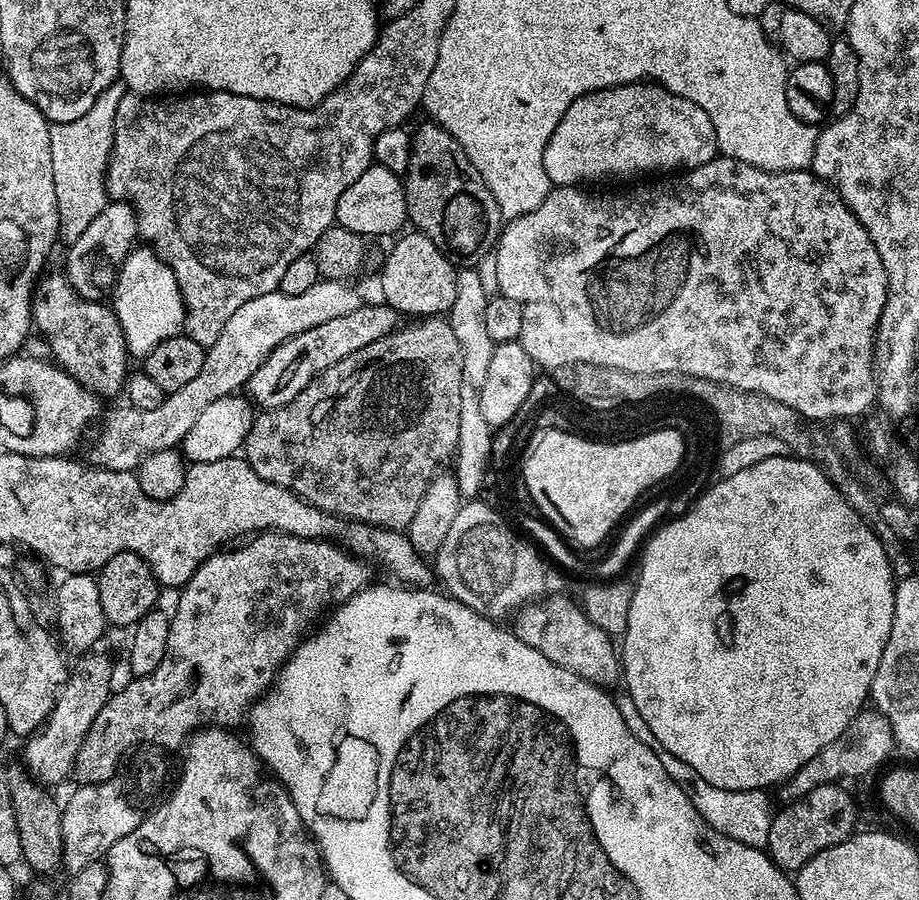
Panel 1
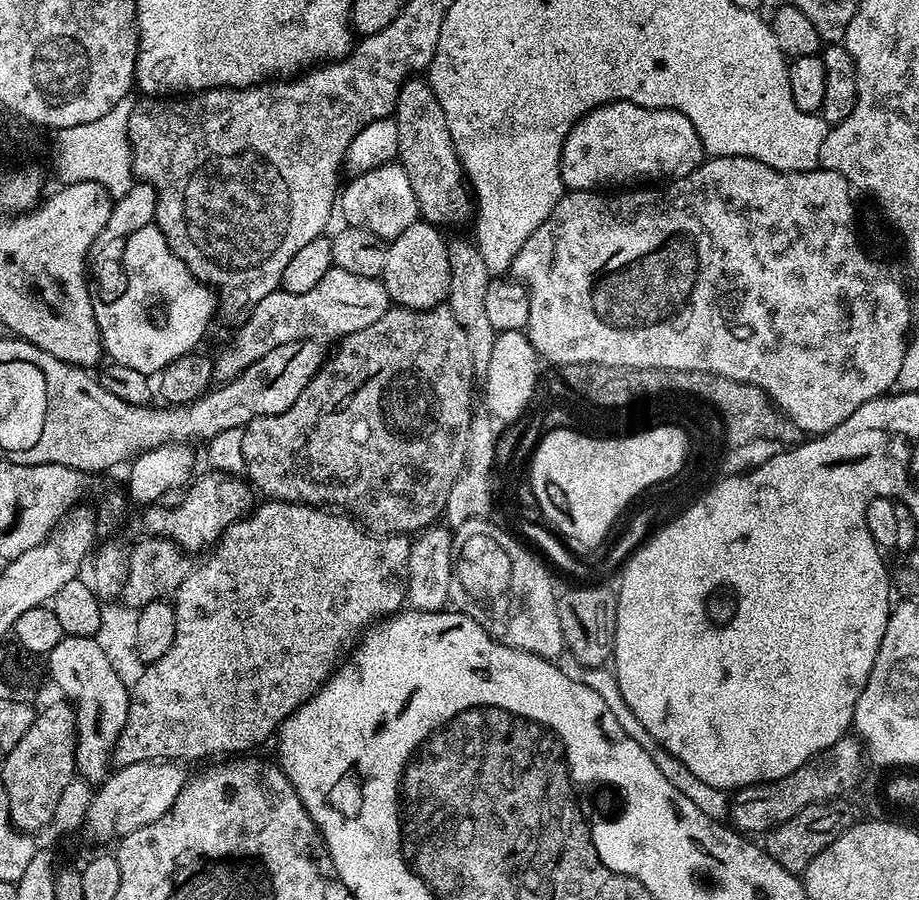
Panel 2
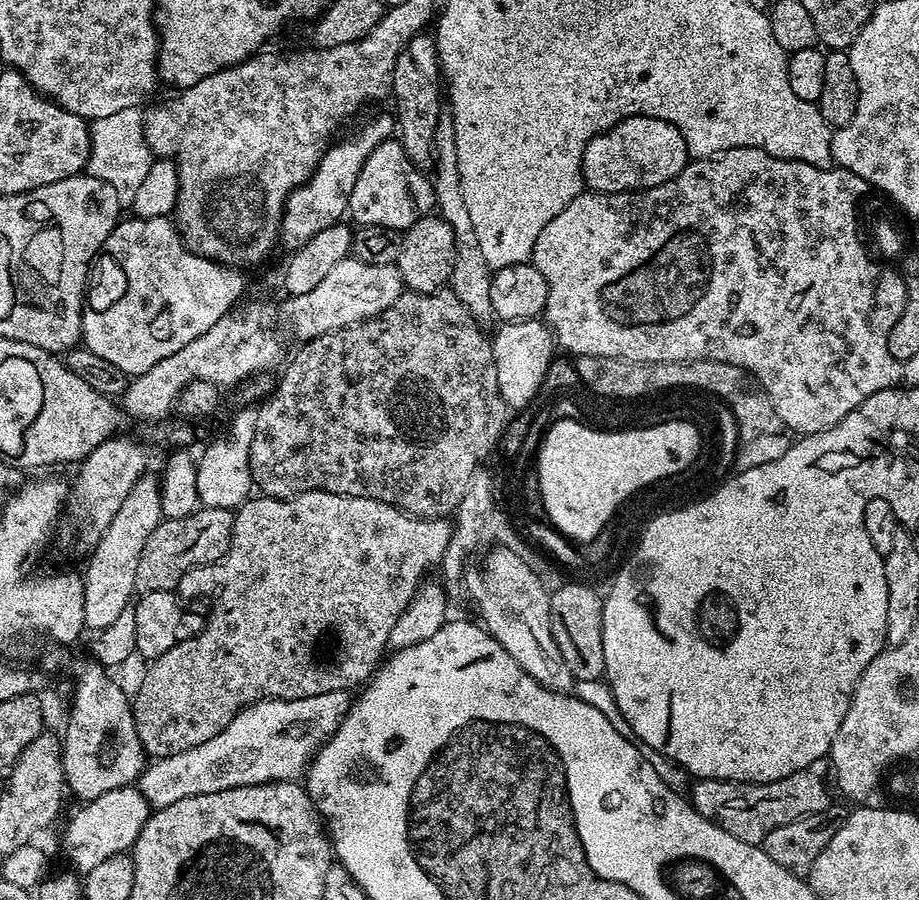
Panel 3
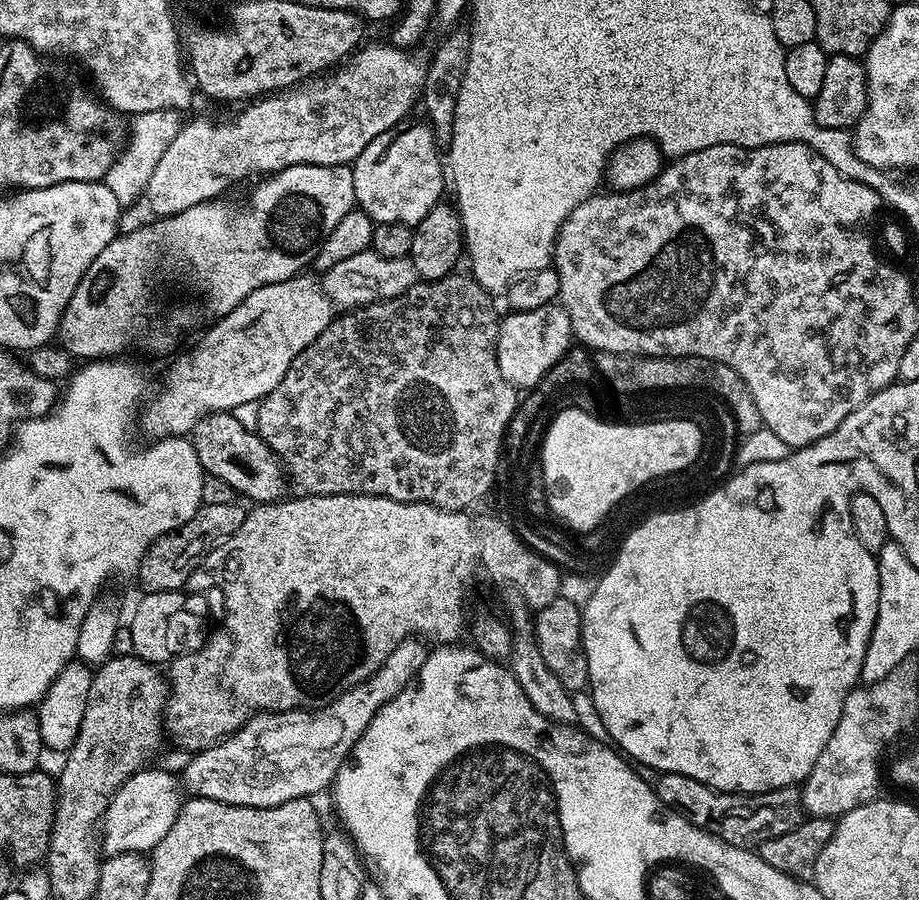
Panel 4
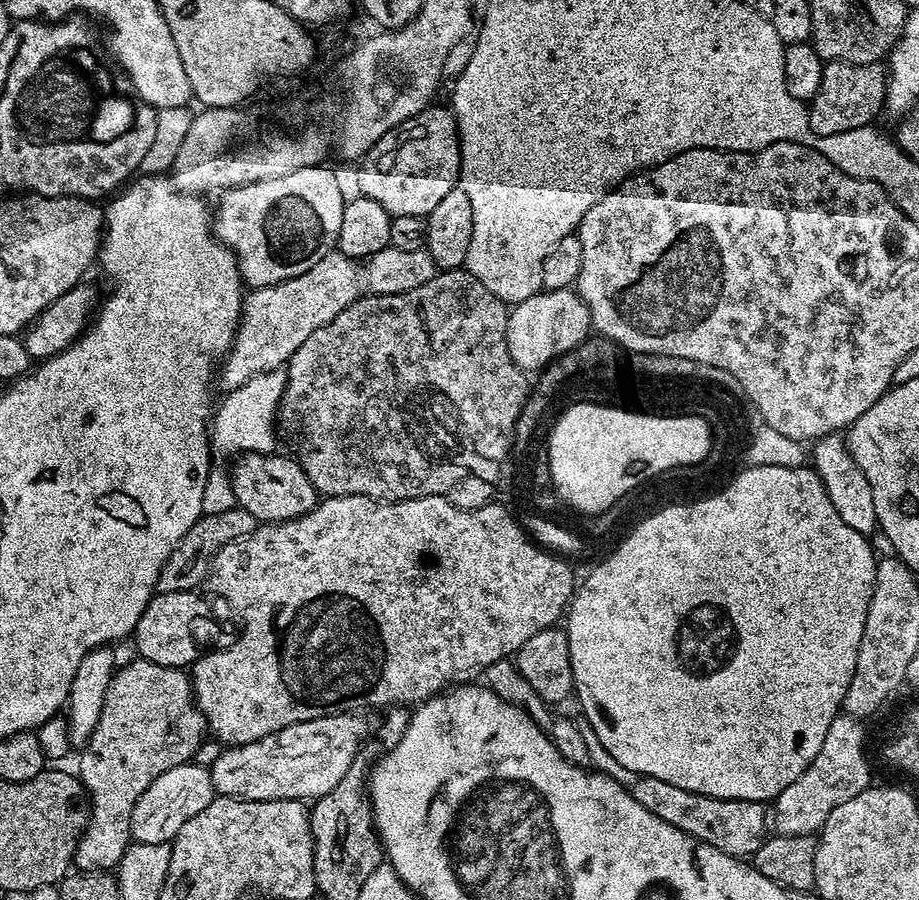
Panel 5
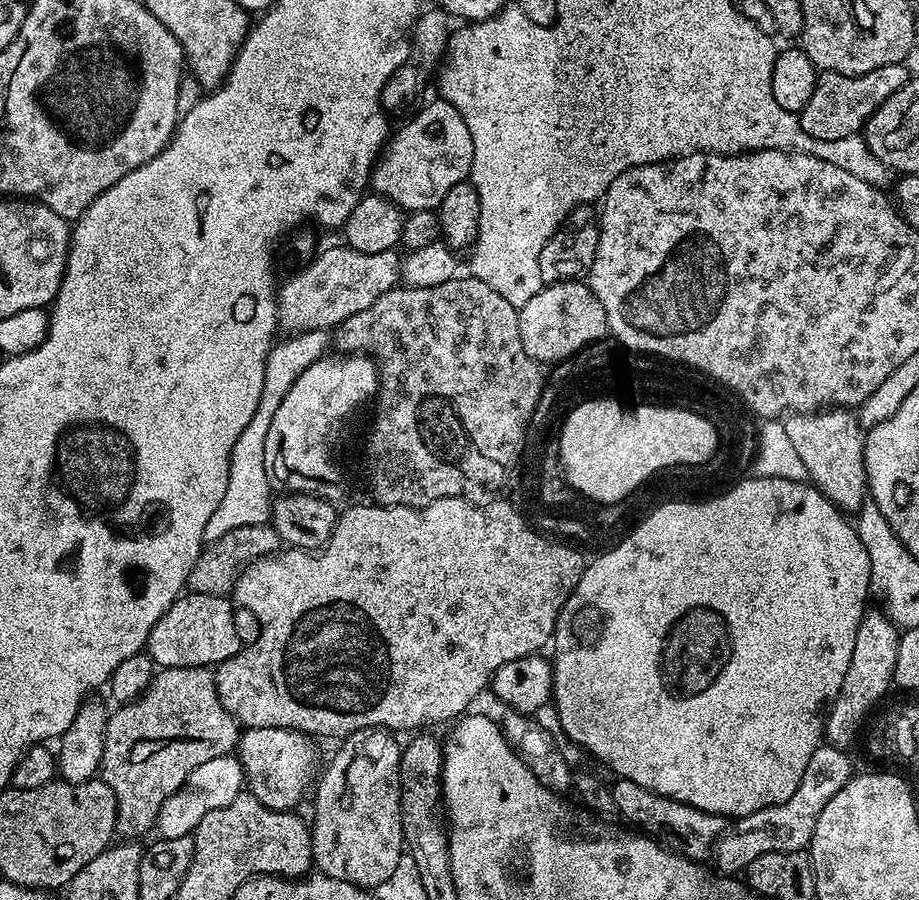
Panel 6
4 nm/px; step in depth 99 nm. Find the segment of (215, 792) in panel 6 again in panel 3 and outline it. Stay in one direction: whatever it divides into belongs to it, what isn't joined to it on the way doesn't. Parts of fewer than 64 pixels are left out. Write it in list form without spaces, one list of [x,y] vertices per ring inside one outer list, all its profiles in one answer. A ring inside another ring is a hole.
[[[136,786],[110,790],[79,807],[64,832],[64,852],[80,867],[81,873],[94,870],[106,858],[125,855],[150,817],[150,805]]]

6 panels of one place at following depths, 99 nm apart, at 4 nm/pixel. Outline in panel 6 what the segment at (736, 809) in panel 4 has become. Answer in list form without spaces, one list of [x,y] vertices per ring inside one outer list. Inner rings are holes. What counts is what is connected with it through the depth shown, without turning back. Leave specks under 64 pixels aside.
[[[617,779],[615,783],[611,785],[611,789],[617,813],[624,815],[633,829],[659,840],[673,850],[679,849],[690,860],[699,861],[704,858],[700,856],[706,855],[707,852],[709,855],[710,849],[726,831],[725,817],[698,810],[674,798],[666,798],[662,794],[646,790],[638,786],[638,782]]]

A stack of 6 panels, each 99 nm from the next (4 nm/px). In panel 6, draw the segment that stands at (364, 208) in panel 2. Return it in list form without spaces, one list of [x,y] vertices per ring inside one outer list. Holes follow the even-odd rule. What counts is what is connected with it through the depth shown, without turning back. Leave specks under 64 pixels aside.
[[[435,99],[413,120],[406,121],[397,132],[395,129],[391,133],[372,166],[371,191],[377,196],[385,196],[405,213],[439,208],[448,191],[465,183],[472,175],[474,142],[470,142],[470,130],[466,130],[462,114],[454,110],[449,100]]]

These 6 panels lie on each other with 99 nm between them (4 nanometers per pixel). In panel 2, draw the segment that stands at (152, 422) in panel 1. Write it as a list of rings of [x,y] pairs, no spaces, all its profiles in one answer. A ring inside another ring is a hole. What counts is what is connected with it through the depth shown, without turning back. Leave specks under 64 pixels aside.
[[[332,267],[324,275],[322,282],[318,282],[318,286],[314,286],[314,290],[310,290],[306,294],[290,294],[283,290],[266,294],[266,298],[262,298],[262,302],[258,302],[258,306],[254,306],[254,310],[244,319],[244,323],[235,329],[236,337],[229,342],[228,348],[221,350],[220,357],[215,357],[212,366],[213,377],[220,382],[232,380],[242,370],[246,370],[254,362],[258,362],[258,358],[262,358],[262,354],[270,354],[270,350],[274,350],[274,346],[286,346],[286,342],[323,341],[324,336],[337,335],[336,337],[340,338],[349,336],[352,332],[370,326],[370,322],[378,322],[378,318],[382,318],[382,314],[386,314],[388,307],[390,307],[388,292],[379,279],[358,278],[358,274],[346,274],[346,270]]]

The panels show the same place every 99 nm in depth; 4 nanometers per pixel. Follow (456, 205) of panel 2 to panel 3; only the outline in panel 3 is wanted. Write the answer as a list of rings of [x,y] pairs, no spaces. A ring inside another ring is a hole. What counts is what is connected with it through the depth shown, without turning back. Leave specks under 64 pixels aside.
[[[422,31],[404,44],[398,62],[394,62],[390,100],[396,103],[394,115],[400,144],[412,164],[421,170],[427,169],[433,163],[434,130],[442,109],[442,73],[435,35]]]

